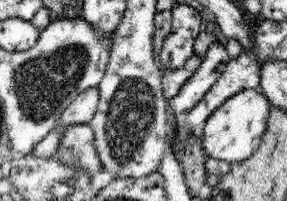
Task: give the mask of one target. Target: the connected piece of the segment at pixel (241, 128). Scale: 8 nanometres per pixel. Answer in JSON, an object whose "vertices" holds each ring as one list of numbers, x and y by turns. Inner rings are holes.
{"vertices":[[246,88,230,97,208,117,204,128,199,130,206,156,226,161,230,165,249,159,268,127,270,106,268,98,259,89]]}

